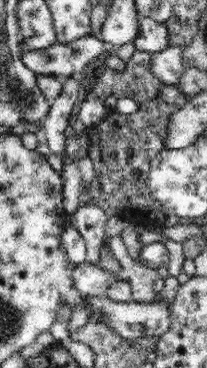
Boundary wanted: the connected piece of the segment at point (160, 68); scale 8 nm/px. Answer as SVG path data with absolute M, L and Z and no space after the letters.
M169 46L161 52L151 53L150 69L162 83L175 85L181 80L183 72L185 72L185 66L181 61L182 49L182 47Z

